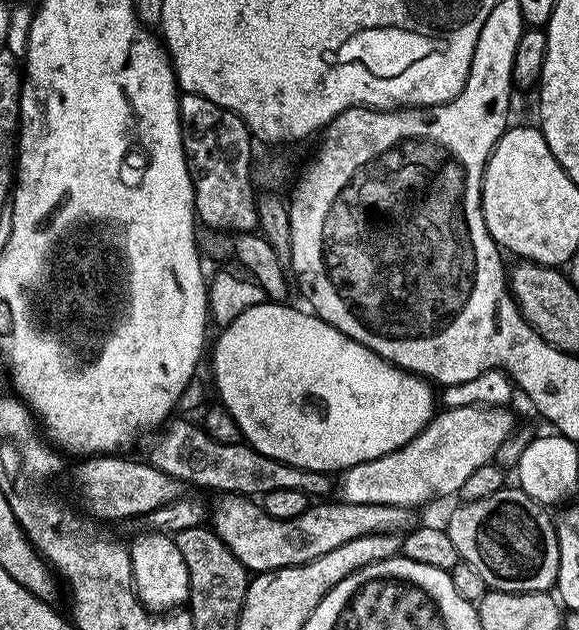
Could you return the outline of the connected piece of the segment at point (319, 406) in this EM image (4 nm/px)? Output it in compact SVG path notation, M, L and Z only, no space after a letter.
M267 301L246 309L220 331L222 333L217 337L216 344L213 347L211 344L210 347L212 375L216 378L216 391L220 394L219 402L234 417L243 442L253 447L258 453L266 457L274 457L274 461L282 461L291 467L343 473L349 467L362 465L366 461L374 461L378 457L386 457L386 453L394 453L394 449L402 449L402 445L406 445L411 439L418 437L418 433L422 433L422 429L438 411L438 395L437 392L436 395L432 392L435 391L433 384L427 379L420 378L419 375L412 375L409 371L403 371L401 367L396 367L390 361L378 357L378 353L366 349L366 345L346 337L346 333L334 329L334 325L322 321L307 310L299 311L296 307L287 307L288 305L284 301Z

